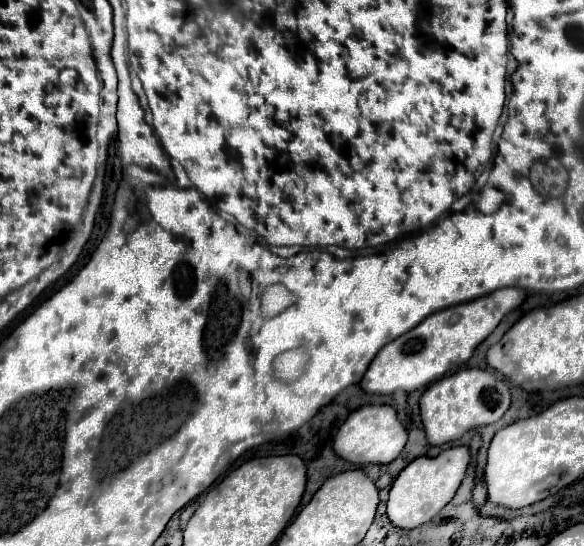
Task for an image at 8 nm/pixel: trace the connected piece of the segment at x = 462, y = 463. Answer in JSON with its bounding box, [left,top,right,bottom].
[388,445,470,529]

